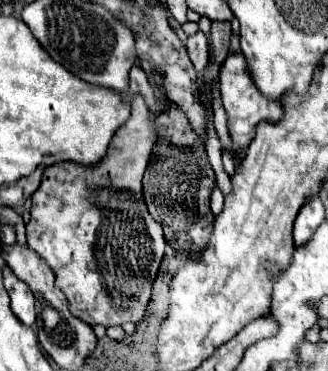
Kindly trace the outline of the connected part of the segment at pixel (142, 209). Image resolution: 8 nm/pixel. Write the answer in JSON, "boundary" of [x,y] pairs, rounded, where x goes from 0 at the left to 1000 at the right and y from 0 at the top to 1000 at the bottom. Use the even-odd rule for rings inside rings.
{"boundary":[[[433,256],[402,261],[402,310],[384,337],[354,358],[329,418],[293,450],[232,439],[171,439],[134,456],[128,493],[98,526],[98,590],[79,606],[85,666],[134,698],[171,747],[171,774],[201,795],[213,844],[244,865],[287,876],[378,876],[421,871],[457,811],[463,763],[500,693],[500,633],[439,547],[433,477],[451,423],[470,396],[470,315],[445,294]]]}

